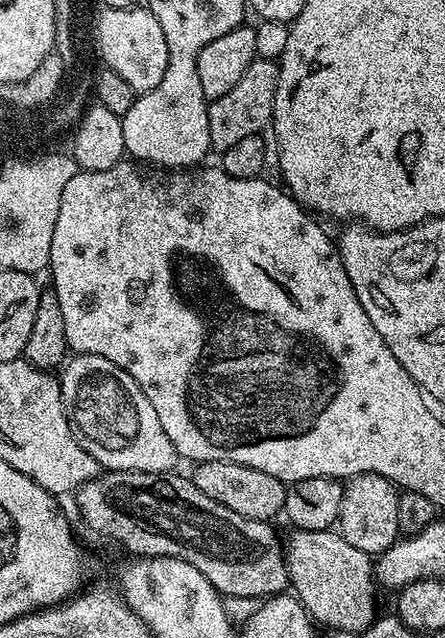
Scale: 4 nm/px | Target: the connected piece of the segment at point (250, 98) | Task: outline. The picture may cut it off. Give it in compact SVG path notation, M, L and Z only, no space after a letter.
M258 58L246 68L238 84L226 92L226 96L218 96L218 100L208 103L208 123L210 124L210 144L212 150L223 152L238 144L245 136L254 136L269 129L272 121L272 105L274 92L278 88L279 65L271 58Z

